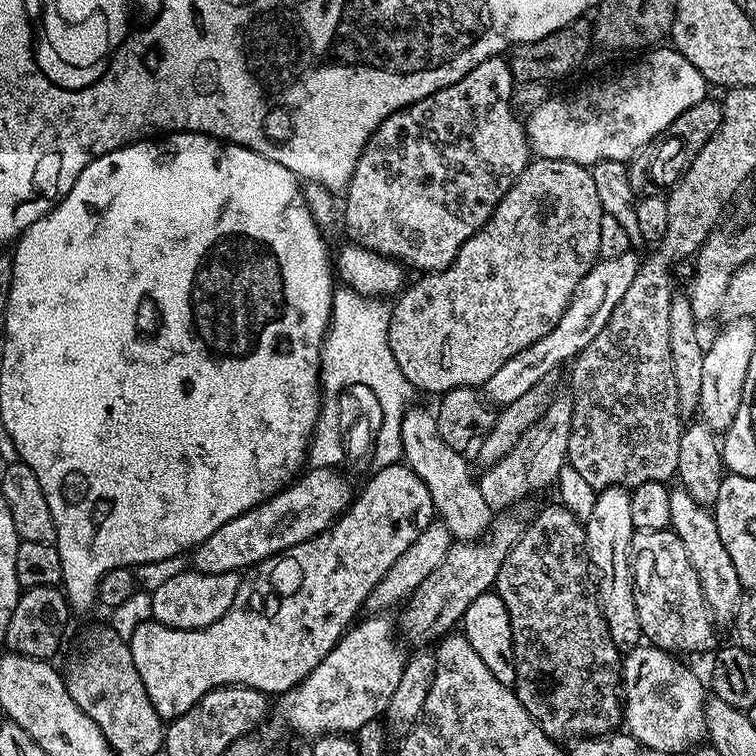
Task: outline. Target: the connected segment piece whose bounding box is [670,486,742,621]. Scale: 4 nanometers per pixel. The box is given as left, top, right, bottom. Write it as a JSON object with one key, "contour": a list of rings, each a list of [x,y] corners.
{"contour":[[[676,486],[670,491],[670,518],[672,519],[671,531],[675,532],[682,546],[686,546],[686,554],[690,554],[690,562],[698,574],[704,597],[715,619],[731,621],[736,614],[736,605],[740,603],[742,585],[738,578],[738,570],[734,570],[734,562],[730,562],[730,554],[726,554],[726,546],[722,546],[722,534],[718,534],[715,515],[699,500],[691,496],[683,486]]]}

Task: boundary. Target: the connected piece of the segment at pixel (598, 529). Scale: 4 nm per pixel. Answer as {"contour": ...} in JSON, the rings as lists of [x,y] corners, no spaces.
{"contour":[[[623,486],[599,489],[594,510],[586,521],[586,551],[588,563],[595,576],[594,591],[608,623],[610,638],[618,646],[632,644],[636,639],[639,641],[642,636],[636,609],[636,590],[632,586],[632,537],[636,527],[630,518],[630,500],[629,489]]]}

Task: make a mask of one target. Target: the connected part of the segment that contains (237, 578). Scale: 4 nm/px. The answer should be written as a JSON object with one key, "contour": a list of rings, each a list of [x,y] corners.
{"contour":[[[185,570],[174,578],[167,579],[162,586],[150,592],[152,598],[151,619],[171,628],[205,628],[230,610],[242,583],[240,572],[197,572]]]}

